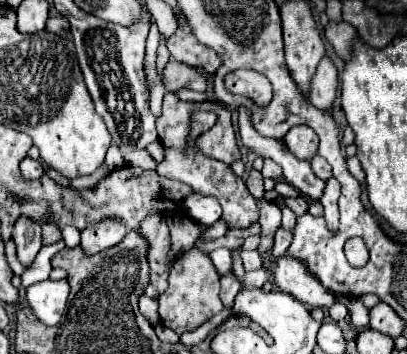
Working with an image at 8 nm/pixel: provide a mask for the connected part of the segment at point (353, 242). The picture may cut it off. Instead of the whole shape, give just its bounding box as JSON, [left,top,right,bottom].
[344,237,368,267]

